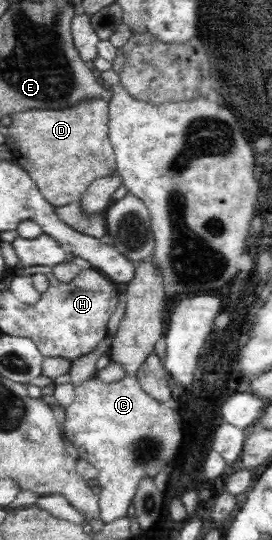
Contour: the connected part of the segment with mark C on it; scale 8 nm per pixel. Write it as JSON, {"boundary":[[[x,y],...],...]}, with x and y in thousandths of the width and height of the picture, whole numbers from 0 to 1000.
{"boundary":[[[353,694],[313,702],[290,715],[272,717],[276,741],[243,756],[235,804],[250,817],[283,831],[305,852],[342,859],[364,889],[360,917],[364,950],[379,970],[467,957],[467,941],[485,931],[507,907],[518,885],[559,883],[599,870],[614,856],[651,844],[651,833],[673,819],[673,796],[643,781],[643,763],[585,748],[555,737],[511,713],[504,698],[460,698],[430,707],[371,706]]]}

